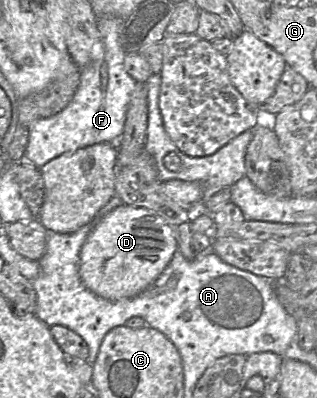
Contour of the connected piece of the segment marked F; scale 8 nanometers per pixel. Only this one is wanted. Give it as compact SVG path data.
M116 16L97 19L105 58L92 60L81 68L80 85L72 102L64 110L31 124L23 156L30 159L36 168L41 169L45 163L66 152L75 152L98 143L116 144L122 136L126 112L136 87L136 81L128 74L124 65L125 52L120 43L124 21L125 19Z

